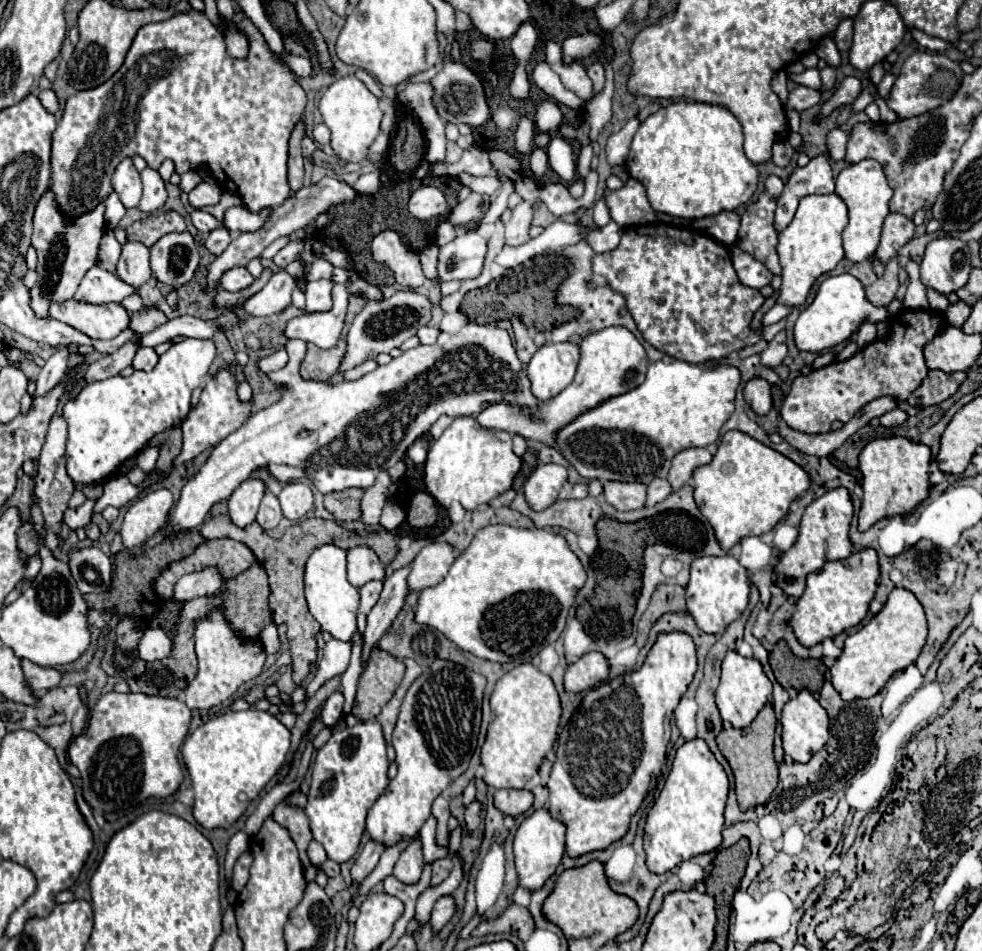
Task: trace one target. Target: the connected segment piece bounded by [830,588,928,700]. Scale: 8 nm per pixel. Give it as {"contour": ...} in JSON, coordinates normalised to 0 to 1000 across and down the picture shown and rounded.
{"contour":[[[910,618],[900,639],[874,665],[862,671],[855,692],[845,702],[847,721],[851,723],[857,736],[886,734],[894,730],[910,707],[921,705],[923,700],[933,696],[943,675],[943,665],[945,662],[943,662],[941,641],[933,631],[933,627],[925,620]]]}

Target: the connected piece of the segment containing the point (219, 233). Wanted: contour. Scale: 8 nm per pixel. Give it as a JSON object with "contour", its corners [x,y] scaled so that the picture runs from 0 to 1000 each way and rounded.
{"contour":[[[228,238],[216,242],[216,244],[210,248],[210,254],[208,254],[208,259],[210,259],[216,267],[220,267],[220,269],[224,269],[224,267],[232,261],[232,257],[234,257],[234,244],[232,244]]]}

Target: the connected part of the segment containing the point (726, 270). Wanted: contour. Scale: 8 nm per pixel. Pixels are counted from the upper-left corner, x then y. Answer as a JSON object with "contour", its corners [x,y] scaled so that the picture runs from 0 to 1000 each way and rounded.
{"contour":[[[682,236],[635,240],[631,259],[623,265],[607,267],[603,284],[637,313],[640,326],[656,358],[688,379],[703,383],[727,381],[776,358],[776,349],[768,349],[764,341],[768,328],[778,320],[778,311],[772,305],[756,301],[745,282],[743,263],[711,242]]]}

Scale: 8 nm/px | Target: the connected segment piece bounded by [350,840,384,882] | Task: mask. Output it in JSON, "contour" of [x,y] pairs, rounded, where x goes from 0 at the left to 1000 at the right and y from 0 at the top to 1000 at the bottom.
{"contour":[[[377,883],[377,885],[369,892],[367,900],[363,902],[363,906],[360,906],[358,915],[356,915],[358,925],[360,925],[360,927],[369,927],[369,925],[383,913],[385,902],[387,902],[389,896],[391,896],[391,890],[389,890],[389,887],[383,887],[383,885]]]}

